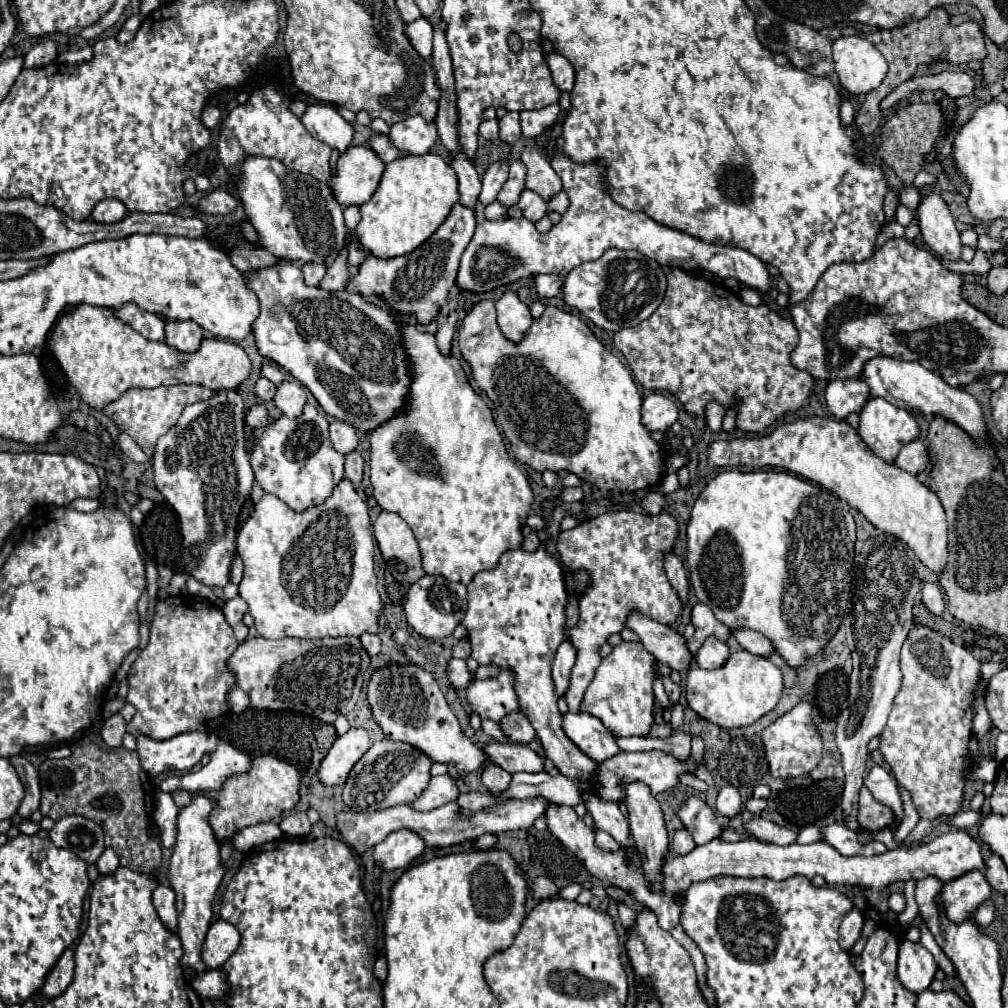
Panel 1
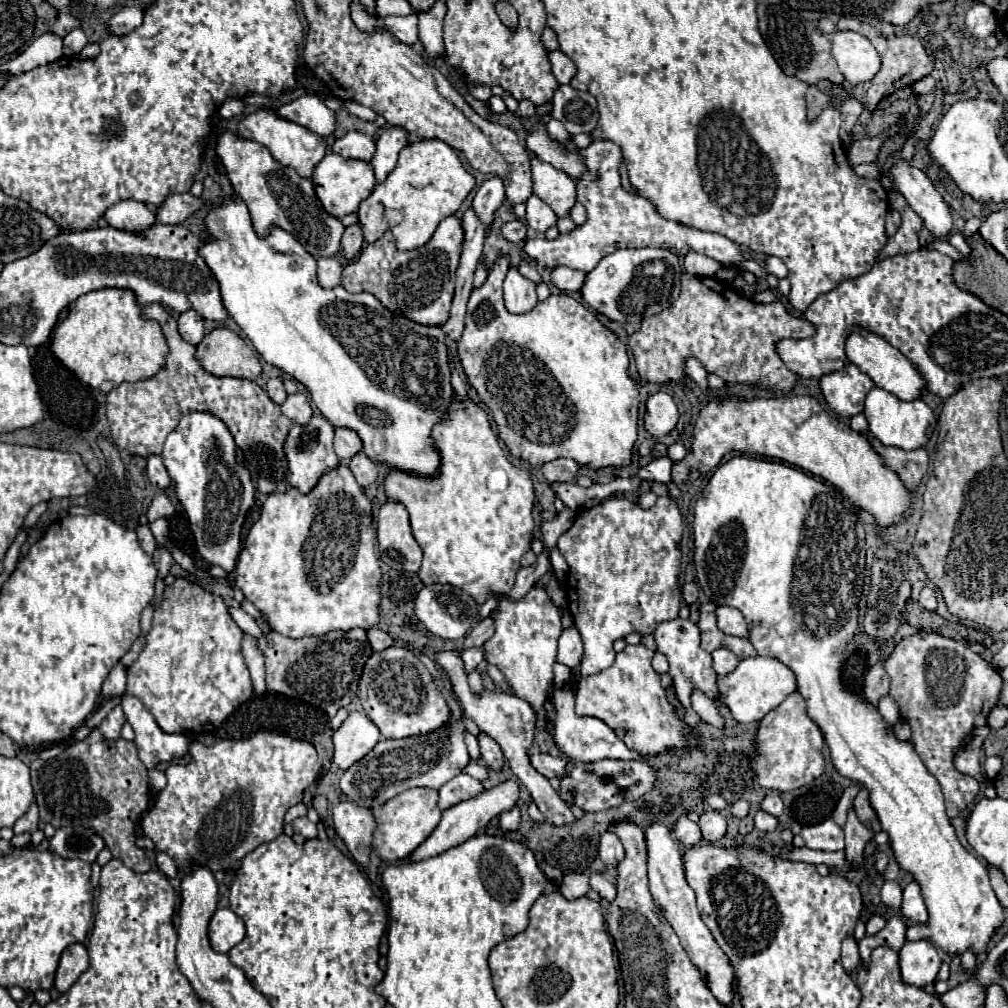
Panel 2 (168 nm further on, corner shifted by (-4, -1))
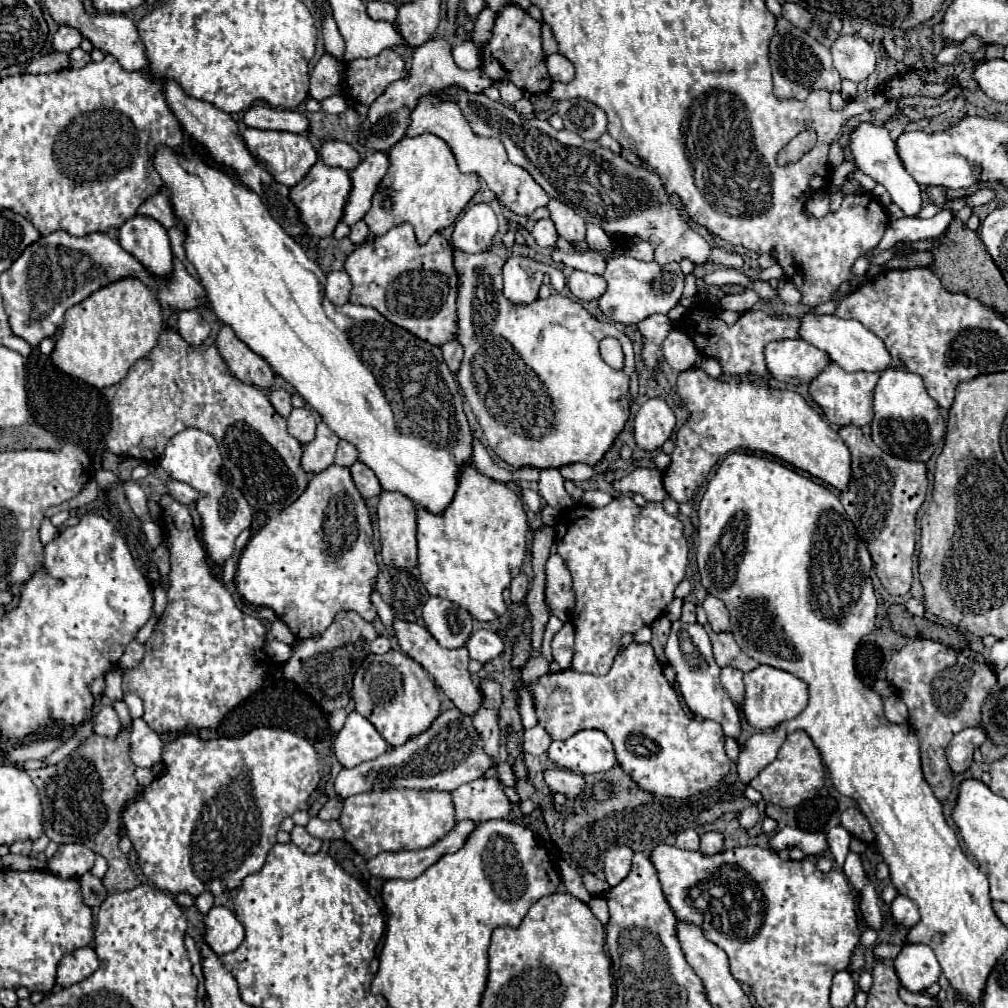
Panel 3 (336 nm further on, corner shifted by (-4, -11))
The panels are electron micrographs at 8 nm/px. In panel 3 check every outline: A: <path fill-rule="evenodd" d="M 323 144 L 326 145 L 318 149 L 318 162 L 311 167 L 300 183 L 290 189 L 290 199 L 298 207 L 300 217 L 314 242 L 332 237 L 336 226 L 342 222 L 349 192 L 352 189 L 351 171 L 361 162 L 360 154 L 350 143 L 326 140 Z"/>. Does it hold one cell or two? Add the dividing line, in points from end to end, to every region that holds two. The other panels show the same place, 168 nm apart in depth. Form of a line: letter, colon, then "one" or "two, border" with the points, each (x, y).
A: two, border (319, 160), (323, 160), (329, 166), (341, 166), (350, 172)

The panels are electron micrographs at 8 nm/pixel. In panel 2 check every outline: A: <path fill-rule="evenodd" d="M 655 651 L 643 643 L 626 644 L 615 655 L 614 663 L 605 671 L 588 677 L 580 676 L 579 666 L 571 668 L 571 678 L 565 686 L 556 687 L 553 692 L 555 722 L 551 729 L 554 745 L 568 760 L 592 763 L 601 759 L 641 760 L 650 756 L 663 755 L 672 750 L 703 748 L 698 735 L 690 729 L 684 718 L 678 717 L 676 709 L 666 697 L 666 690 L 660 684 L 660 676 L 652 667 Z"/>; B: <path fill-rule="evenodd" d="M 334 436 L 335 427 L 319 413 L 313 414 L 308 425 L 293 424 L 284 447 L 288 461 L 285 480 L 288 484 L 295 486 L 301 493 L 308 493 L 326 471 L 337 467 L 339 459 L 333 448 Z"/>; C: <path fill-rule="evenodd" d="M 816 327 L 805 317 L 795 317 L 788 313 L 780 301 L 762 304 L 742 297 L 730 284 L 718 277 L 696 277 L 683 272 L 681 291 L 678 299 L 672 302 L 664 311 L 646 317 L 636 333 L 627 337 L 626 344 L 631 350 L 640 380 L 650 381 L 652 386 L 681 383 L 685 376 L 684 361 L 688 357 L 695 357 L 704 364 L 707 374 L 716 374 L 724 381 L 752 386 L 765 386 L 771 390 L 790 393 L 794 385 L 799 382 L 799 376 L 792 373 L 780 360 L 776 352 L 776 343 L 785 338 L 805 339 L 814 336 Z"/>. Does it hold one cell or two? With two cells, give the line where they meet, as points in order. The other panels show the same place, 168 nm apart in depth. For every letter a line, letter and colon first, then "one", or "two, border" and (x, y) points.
A: two, border (581, 676), (573, 689), (574, 711), (578, 715), (599, 718), (641, 757)
B: one
C: one

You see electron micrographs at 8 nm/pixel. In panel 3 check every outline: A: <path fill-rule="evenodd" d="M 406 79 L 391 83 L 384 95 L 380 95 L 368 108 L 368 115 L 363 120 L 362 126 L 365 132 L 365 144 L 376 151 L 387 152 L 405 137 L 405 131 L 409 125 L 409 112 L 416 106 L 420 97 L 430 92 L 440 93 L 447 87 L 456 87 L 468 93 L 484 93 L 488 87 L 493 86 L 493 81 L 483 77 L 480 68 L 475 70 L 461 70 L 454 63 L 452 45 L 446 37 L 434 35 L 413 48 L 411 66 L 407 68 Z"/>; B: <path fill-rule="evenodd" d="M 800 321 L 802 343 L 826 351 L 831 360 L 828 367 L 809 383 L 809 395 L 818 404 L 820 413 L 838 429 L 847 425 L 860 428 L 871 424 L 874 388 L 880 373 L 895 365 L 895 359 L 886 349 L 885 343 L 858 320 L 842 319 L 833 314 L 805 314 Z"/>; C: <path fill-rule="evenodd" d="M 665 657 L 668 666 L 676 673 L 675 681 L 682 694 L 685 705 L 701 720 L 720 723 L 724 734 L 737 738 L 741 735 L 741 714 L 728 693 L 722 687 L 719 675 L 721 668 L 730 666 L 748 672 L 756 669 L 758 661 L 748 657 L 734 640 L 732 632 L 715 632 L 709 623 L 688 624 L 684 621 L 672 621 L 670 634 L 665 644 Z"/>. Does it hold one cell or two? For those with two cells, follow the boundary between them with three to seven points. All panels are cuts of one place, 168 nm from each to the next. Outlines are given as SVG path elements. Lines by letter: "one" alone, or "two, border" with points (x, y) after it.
A: one
B: two, border (831, 362), (835, 362), (848, 371), (865, 370), (879, 374)
C: two, border (704, 626), (703, 628), (712, 648), (713, 658), (720, 668)

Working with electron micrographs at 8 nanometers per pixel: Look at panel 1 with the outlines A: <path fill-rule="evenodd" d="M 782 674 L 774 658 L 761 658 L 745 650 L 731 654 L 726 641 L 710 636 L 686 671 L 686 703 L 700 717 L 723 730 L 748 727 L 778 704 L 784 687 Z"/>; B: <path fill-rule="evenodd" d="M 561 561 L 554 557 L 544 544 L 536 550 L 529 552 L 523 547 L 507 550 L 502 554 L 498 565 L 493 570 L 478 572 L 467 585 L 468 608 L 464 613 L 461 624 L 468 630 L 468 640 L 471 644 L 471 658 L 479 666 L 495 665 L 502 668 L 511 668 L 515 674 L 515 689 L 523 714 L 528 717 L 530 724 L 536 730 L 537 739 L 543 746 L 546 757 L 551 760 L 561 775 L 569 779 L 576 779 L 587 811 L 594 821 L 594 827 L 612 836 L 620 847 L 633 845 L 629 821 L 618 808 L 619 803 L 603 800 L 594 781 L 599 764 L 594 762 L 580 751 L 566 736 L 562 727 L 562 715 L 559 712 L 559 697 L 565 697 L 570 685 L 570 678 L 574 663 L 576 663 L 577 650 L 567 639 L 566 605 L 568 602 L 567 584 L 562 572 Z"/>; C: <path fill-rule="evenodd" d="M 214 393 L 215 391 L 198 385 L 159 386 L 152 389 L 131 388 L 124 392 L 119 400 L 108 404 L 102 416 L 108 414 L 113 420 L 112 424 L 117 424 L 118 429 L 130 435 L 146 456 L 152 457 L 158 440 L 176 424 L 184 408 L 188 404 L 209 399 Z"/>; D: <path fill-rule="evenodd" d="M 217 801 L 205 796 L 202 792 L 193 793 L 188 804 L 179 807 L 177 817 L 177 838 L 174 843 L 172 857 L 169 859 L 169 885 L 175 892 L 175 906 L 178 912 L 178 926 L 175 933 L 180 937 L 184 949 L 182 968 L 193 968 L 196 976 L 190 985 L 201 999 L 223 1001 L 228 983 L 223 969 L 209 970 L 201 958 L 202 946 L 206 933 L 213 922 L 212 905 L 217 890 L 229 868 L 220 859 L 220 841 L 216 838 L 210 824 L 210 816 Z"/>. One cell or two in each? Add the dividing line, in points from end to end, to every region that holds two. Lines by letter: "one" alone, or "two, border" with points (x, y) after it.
A: two, border (730, 653), (721, 665), (712, 669), (700, 667), (693, 663)
B: two, border (567, 639), (557, 648), (552, 661), (552, 682), (554, 693), (558, 697)
C: one
D: one

